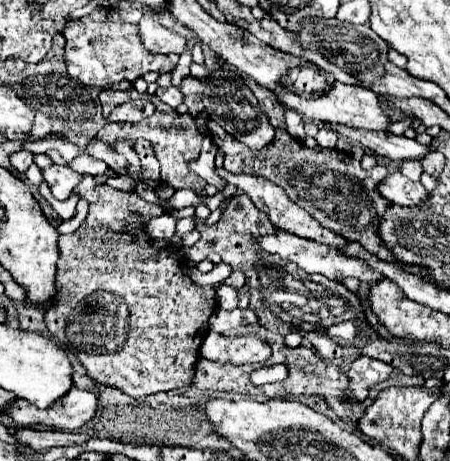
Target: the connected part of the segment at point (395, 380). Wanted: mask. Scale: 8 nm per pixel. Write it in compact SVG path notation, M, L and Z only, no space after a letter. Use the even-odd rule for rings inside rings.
M394 370L388 380L384 380L384 382L378 384L378 386L374 386L374 390L370 392L370 398L368 398L368 400L374 402L376 396L378 396L378 392L380 392L380 390L386 390L386 388L390 388L390 386L424 386L424 378L422 378L422 376L404 376L400 370Z

